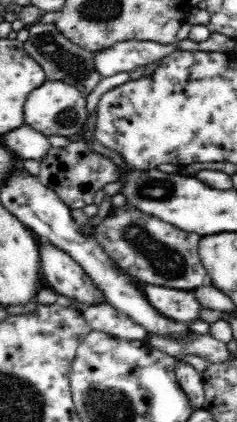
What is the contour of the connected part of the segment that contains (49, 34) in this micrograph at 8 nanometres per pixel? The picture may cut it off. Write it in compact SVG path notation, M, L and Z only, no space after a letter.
M37 21L27 26L29 35L23 44L29 56L32 56L46 72L47 81L62 81L76 86L80 92L88 96L100 83L102 76L95 68L95 53L85 50L82 46L71 42L64 33L56 27L56 23L41 23Z

